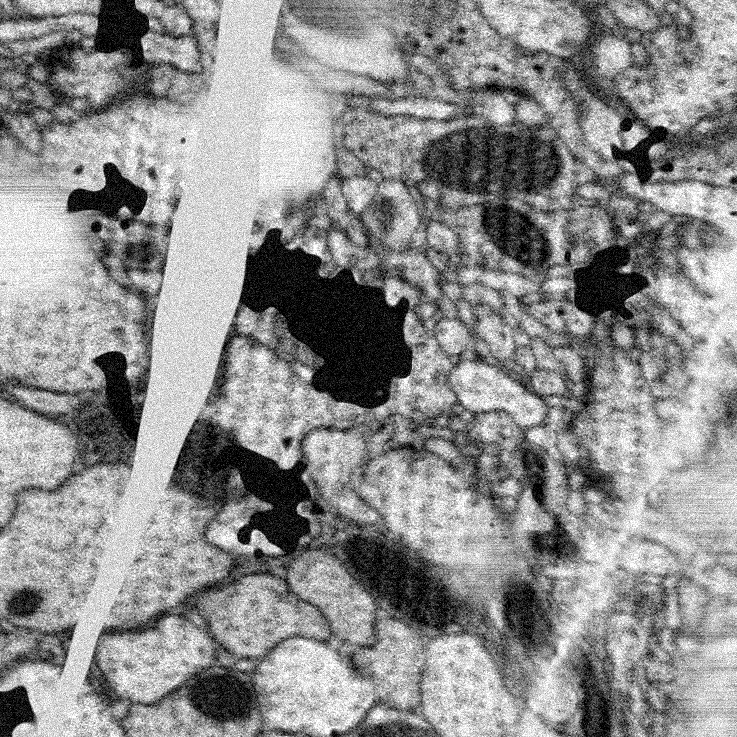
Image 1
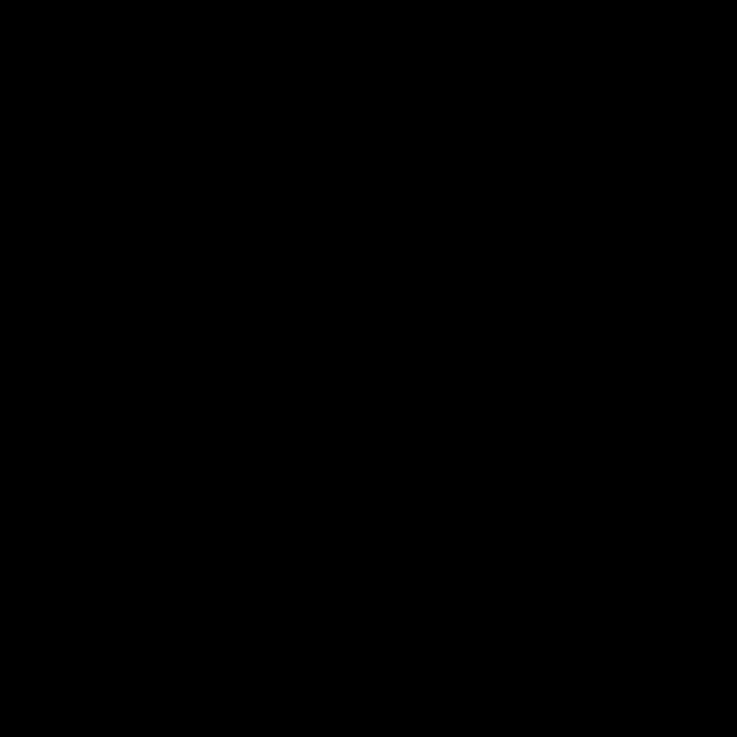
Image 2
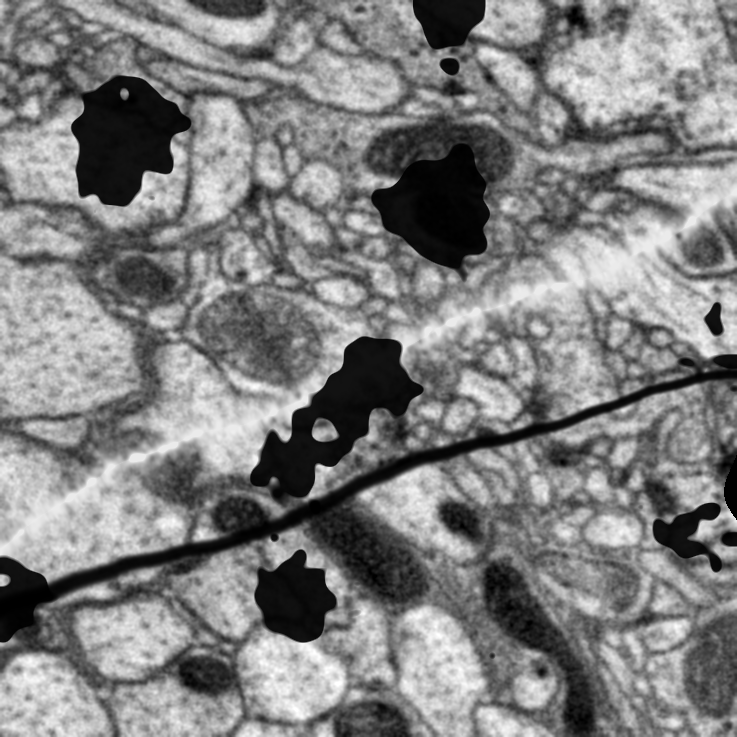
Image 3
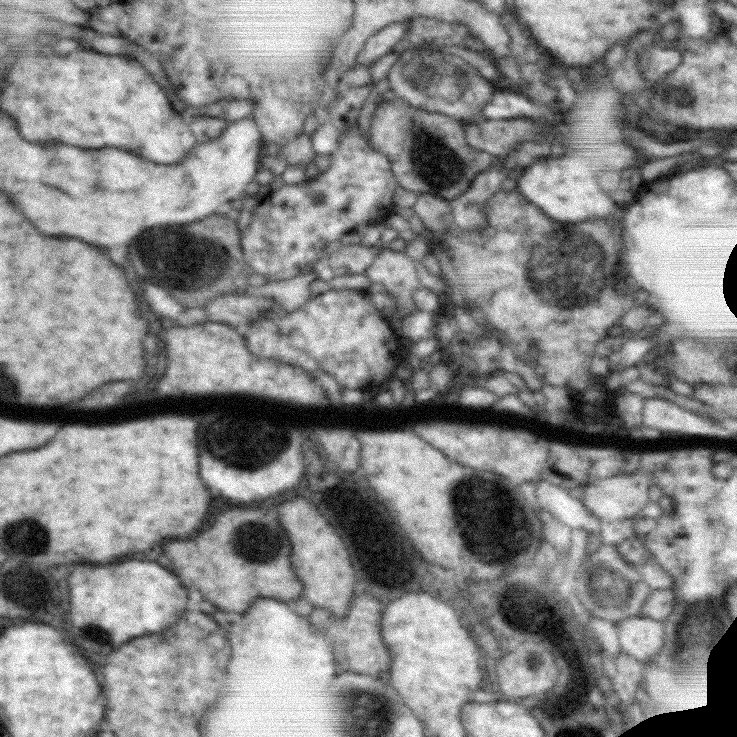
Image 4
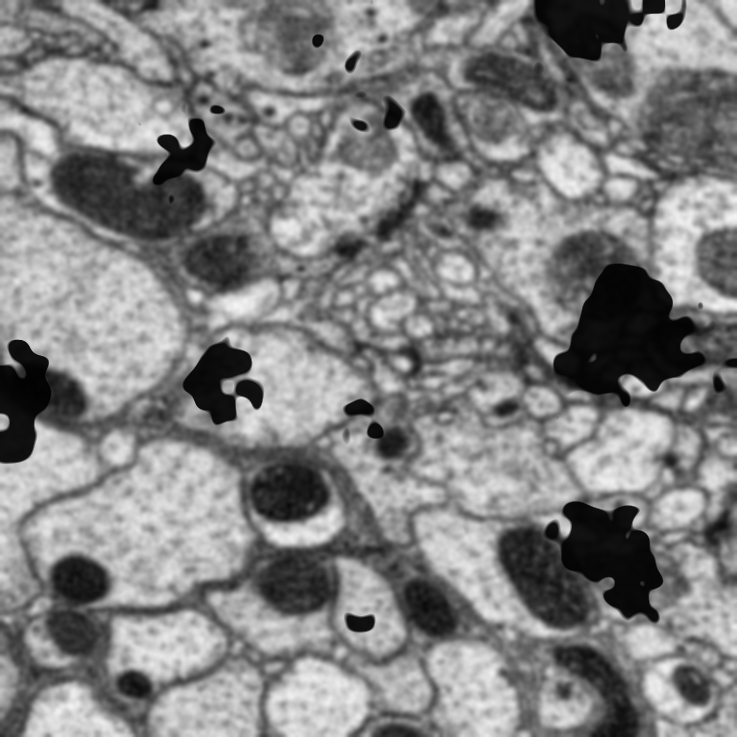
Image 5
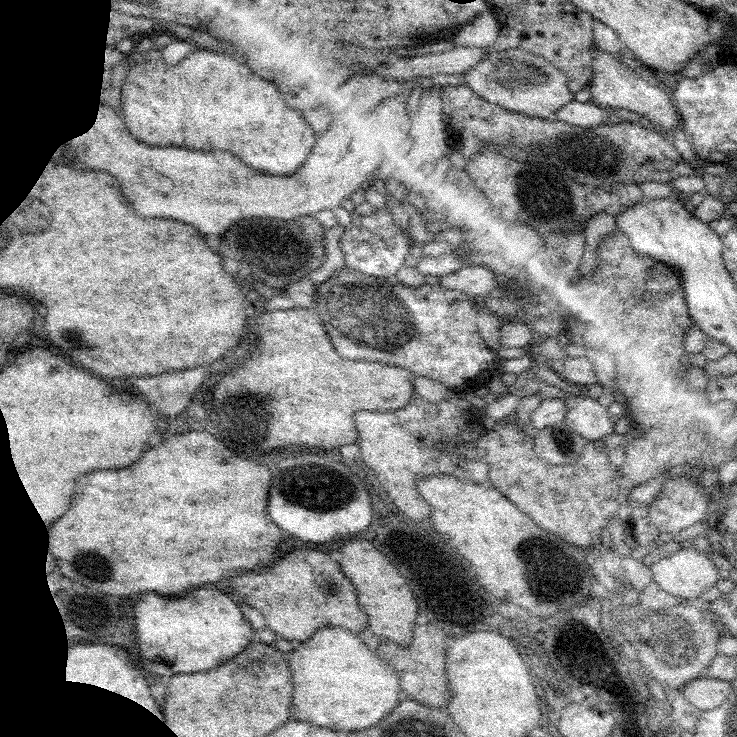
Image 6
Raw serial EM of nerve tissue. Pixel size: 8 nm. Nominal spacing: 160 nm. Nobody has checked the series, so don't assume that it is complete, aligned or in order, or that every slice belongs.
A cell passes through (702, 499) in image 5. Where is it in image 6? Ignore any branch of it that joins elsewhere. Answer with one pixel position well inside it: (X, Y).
(686, 575)

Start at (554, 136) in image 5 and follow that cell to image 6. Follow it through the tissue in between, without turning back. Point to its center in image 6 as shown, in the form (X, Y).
(666, 230)

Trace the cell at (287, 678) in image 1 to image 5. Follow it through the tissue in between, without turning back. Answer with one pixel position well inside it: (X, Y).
(315, 703)

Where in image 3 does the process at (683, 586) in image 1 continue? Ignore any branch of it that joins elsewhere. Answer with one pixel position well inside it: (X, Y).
(667, 602)

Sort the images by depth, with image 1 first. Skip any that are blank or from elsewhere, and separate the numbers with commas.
1, 3, 6, 4, 5

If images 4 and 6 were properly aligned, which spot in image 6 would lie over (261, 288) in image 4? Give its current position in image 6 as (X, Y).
(359, 284)

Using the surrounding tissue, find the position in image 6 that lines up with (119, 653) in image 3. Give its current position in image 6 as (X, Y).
(174, 647)

